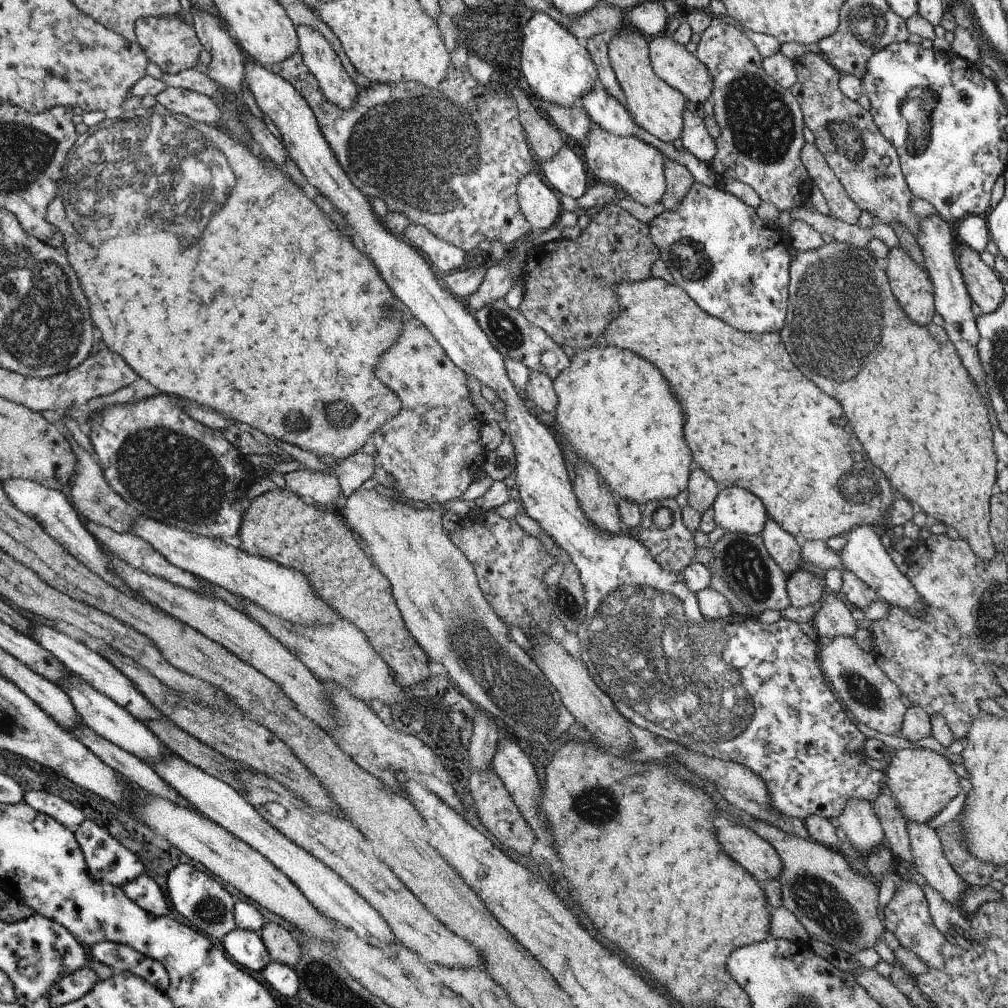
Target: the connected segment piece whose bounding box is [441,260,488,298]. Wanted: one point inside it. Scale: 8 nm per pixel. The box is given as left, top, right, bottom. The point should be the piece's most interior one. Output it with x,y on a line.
463,282

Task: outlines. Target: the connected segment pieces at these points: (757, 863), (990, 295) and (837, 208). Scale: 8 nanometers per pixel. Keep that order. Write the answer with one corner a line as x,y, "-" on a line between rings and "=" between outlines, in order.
743,826
718,828
718,840
738,864
742,864
760,884
779,880
783,860
776,849
757,832
=
958,243
956,251
958,266
971,299
983,313
993,313
1005,297
1004,279
972,247
=
804,143
800,156
813,186
818,186
830,209
830,216
843,220
849,225
855,225
860,216
861,208
850,198
826,157
814,143

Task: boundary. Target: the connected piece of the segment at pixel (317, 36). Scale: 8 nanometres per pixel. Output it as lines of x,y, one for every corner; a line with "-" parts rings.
307,25
298,27
298,37
298,52
303,56
303,63
319,80
324,96
341,109
352,108
357,101
358,88
344,70
330,42
318,30

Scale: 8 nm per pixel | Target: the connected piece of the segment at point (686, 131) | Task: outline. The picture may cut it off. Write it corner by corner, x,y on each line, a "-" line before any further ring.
689,109
683,112
680,142
685,150
694,154
702,162
710,163
717,152
715,140
708,133
704,119
693,114

